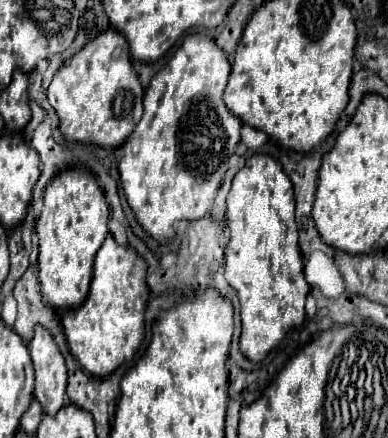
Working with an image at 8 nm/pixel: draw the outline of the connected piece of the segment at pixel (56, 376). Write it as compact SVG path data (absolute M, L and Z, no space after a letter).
M44 326L34 328L34 338L28 342L30 358L36 370L34 398L42 404L44 412L54 414L64 406L66 400L66 366L64 358Z

